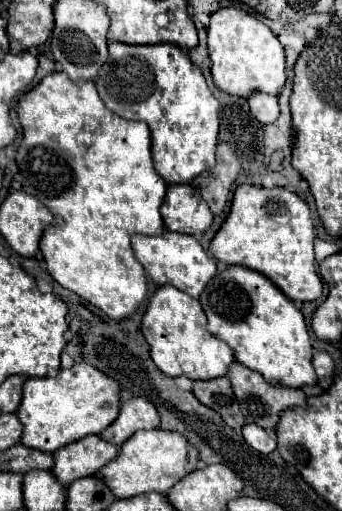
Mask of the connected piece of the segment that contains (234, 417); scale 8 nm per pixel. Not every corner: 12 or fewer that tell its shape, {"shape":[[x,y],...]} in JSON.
{"shape":[[227,377],[195,381],[193,395],[241,429],[245,417]]}

